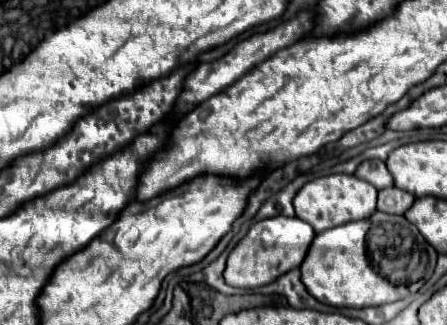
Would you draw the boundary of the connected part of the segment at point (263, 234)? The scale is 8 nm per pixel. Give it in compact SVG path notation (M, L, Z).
M273 216L273 218L261 220L253 224L245 234L245 238L231 250L227 258L227 268L223 274L225 282L237 288L259 288L259 286L271 284L281 274L301 266L313 238L315 238L313 228L307 222L301 222L299 218Z

